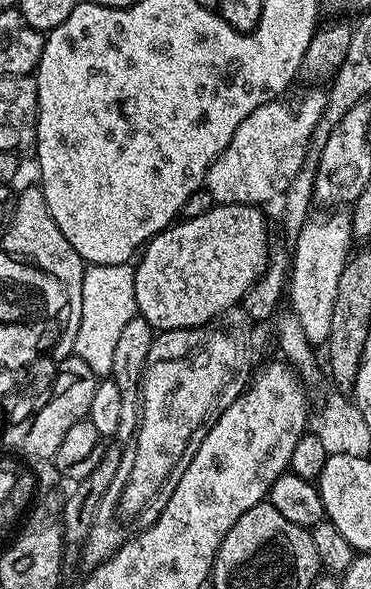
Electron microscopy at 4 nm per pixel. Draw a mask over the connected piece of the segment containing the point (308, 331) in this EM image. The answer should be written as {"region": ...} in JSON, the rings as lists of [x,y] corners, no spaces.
{"region":[[[318,209],[306,220],[306,224],[300,229],[298,240],[292,245],[292,262],[288,272],[288,307],[296,313],[296,317],[300,317],[304,337],[308,337],[311,345],[325,344],[332,329],[332,304],[336,302],[336,288],[340,286],[340,273],[344,273],[344,265],[352,254],[350,243],[354,242],[349,210]]]}

